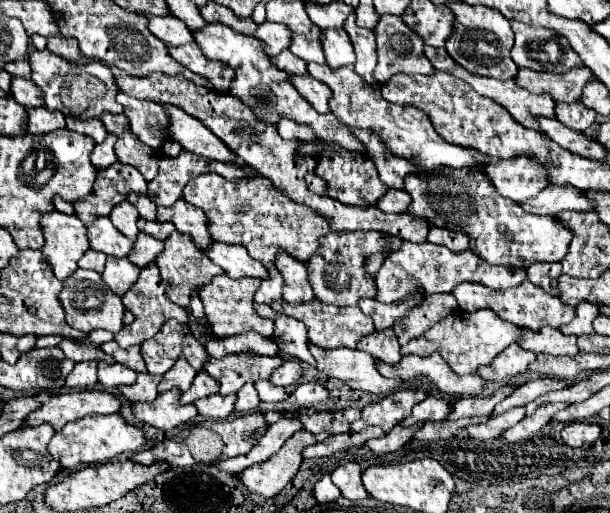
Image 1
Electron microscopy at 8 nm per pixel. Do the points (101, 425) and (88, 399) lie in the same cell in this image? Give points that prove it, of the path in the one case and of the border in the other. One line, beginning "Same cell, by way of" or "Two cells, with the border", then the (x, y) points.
Two cells, with the border (56, 431), (62, 430), (63, 426), (75, 420), (82, 420), (94, 415), (118, 413)

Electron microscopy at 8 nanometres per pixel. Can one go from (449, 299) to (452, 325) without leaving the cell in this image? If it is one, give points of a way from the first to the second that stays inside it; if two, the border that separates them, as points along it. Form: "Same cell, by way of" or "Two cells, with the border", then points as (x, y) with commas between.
Two cells, with the border (402, 347), (406, 346), (410, 341), (414, 341), (415, 338), (419, 338), (429, 328), (442, 322), (447, 316), (454, 314), (460, 309)

